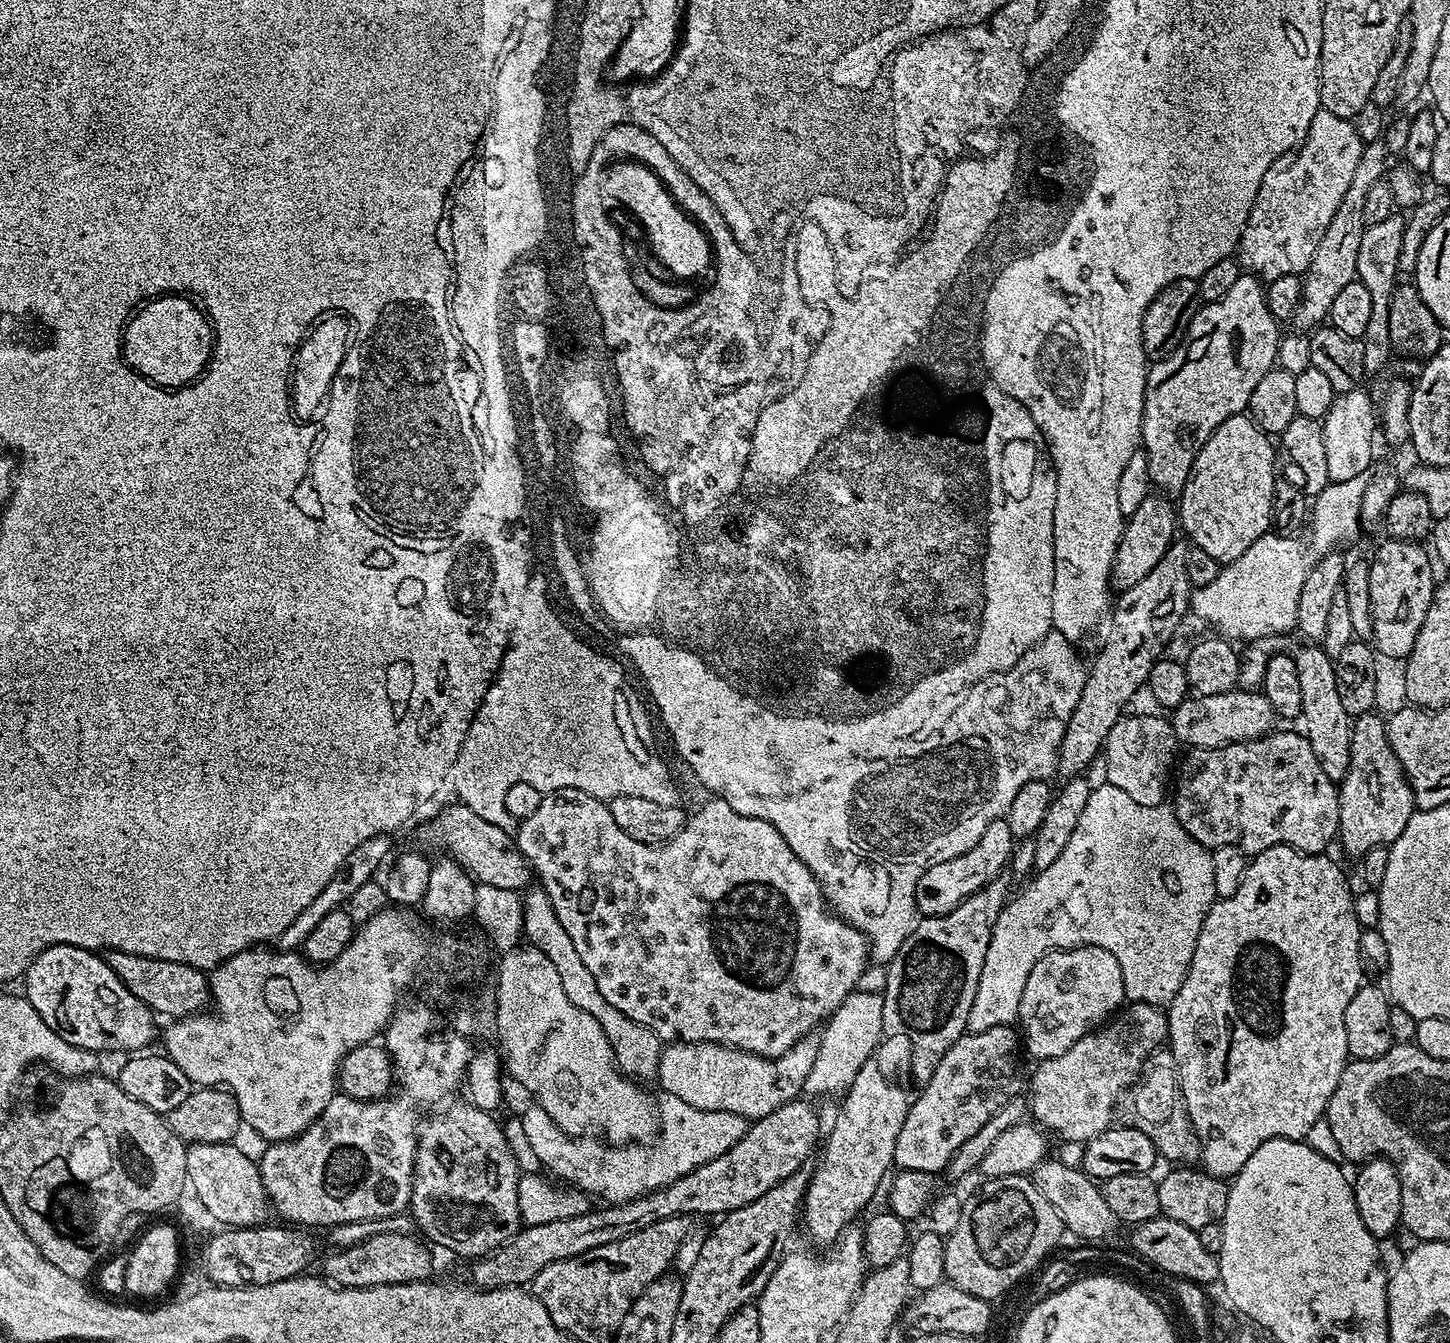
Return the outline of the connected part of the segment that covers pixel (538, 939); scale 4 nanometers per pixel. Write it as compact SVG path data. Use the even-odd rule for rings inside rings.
M539 886L533 887L531 890L525 891L522 897L524 903L523 935L526 937L527 943L533 944L538 950L551 954L552 961L560 967L560 977L564 988L568 989L568 997L578 1007L589 1012L603 1026L616 1055L617 1068L633 1078L655 1077L660 1066L662 1051L660 1037L646 1026L626 1018L617 1008L610 1006L602 998L598 986L593 982L590 970L586 970L582 958L578 958L578 950L574 950L574 942L570 942L570 934L566 934L562 922L558 922L558 914L554 914L554 906L544 893L544 889Z

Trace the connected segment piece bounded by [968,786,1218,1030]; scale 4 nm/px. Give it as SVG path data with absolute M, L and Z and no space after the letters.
M1109 786L1094 789L1086 802L1086 810L1082 810L1082 818L1078 818L1078 826L1074 826L1074 834L1070 834L1070 842L1066 842L1066 850L1062 850L1062 854L1058 854L1058 858L1054 858L1054 862L1050 862L1050 866L1039 869L1035 874L1037 876L1020 893L1017 891L1005 903L1000 916L993 923L990 946L986 950L986 962L982 966L974 1006L970 1006L969 1029L993 1028L999 1024L1015 1025L1020 1015L1022 990L1026 990L1026 978L1030 978L1030 970L1034 970L1034 966L1047 952L1080 948L1084 944L1093 944L1102 950L1108 950L1110 954L1114 954L1114 958L1118 958L1118 966L1122 966L1124 994L1129 1001L1157 1006L1171 1004L1174 994L1178 994L1188 973L1194 946L1198 942L1198 934L1202 930L1202 922L1206 922L1206 914L1218 899L1214 886L1214 862L1211 851L1204 848L1194 838L1190 838L1190 834L1186 834L1186 830L1178 822L1175 811L1171 807L1147 808L1138 805L1129 794L1123 793L1120 789Z

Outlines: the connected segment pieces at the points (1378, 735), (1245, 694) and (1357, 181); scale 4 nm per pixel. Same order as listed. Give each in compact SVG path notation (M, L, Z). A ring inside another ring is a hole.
M1376 715L1355 717L1354 723L1351 725L1349 768L1346 770L1344 779L1338 784L1340 793L1338 844L1357 858L1363 858L1372 847L1391 845L1392 841L1400 837L1402 830L1406 830L1413 812L1417 811L1416 799L1412 793L1412 787L1408 785L1404 767L1398 762L1392 749L1385 717Z
M1235 688L1226 693L1186 697L1171 711L1170 721L1181 745L1188 748L1220 748L1269 735L1277 727L1278 717L1263 691Z
M1354 174L1354 178L1350 182L1350 190L1346 190L1334 218L1330 218L1330 226L1326 226L1316 253L1310 258L1310 267L1306 272L1308 281L1302 284L1302 310L1304 306L1304 320L1308 324L1317 323L1316 325L1319 325L1321 323L1319 320L1323 316L1325 319L1331 313L1332 303L1338 290L1342 290L1342 286L1346 286L1351 280L1357 279L1356 259L1358 258L1359 243L1362 242L1366 227L1364 219L1366 194L1370 194L1370 186L1374 186L1375 181L1370 180L1370 176Z

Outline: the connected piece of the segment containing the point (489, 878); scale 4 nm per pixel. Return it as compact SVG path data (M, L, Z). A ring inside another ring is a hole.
M453 802L443 812L446 814L446 846L443 851L459 863L474 881L510 891L529 887L528 879L531 881L534 873L507 827L494 826L489 820L479 816L469 804Z

